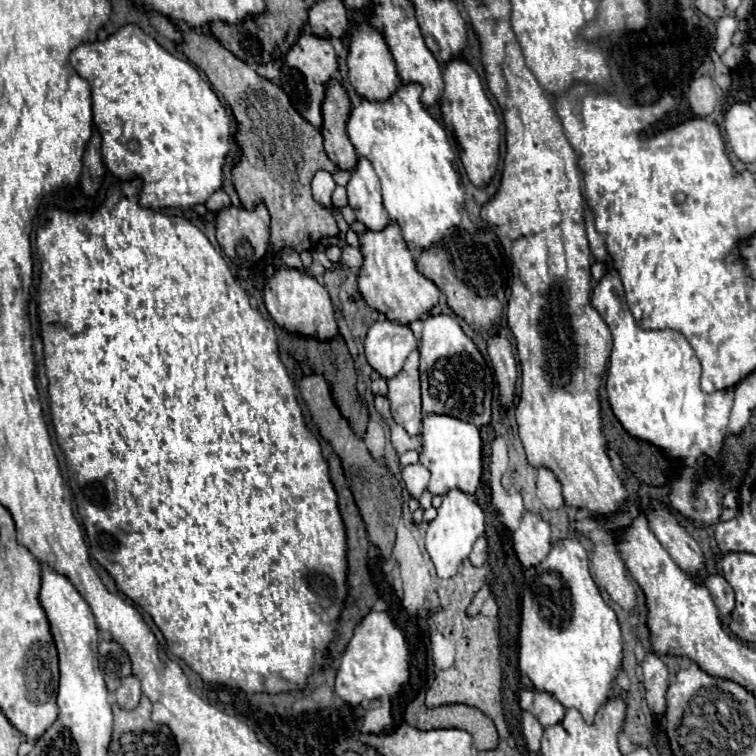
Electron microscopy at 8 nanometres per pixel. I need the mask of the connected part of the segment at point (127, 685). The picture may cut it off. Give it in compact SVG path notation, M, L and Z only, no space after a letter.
M130 675L130 677L126 677L124 681L122 681L122 685L116 689L116 703L122 707L122 709L134 709L136 705L138 705L138 701L140 701L140 695L142 695L142 691L140 691L140 681L134 677L134 675Z

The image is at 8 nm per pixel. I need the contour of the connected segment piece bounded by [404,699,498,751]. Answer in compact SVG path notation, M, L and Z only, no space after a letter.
M416 699L408 703L404 717L416 729L464 729L474 737L474 747L478 751L490 751L498 745L498 733L492 719L470 705L454 703L428 709L422 699Z

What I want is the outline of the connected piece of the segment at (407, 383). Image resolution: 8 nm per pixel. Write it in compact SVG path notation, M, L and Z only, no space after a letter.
M412 351L402 371L388 381L388 401L392 407L392 417L408 431L408 435L414 437L420 437L422 433L418 357L418 351Z

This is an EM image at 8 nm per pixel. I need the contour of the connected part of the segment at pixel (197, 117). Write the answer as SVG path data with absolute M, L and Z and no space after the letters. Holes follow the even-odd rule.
M126 25L106 41L76 47L70 55L70 63L92 87L94 127L102 138L102 159L118 179L128 181L140 177L144 181L140 191L142 207L188 209L198 203L206 203L212 193L222 189L222 165L234 145L234 125L210 83L204 81L188 61L162 49L138 25ZM130 139L140 141L140 149L136 153L128 151L126 143Z

